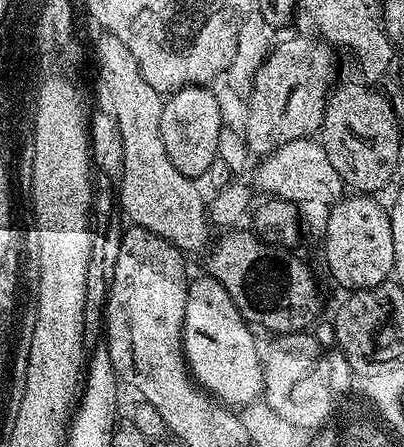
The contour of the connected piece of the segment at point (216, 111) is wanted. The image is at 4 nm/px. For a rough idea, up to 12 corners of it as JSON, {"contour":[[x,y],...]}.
{"contour":[[191,86],[165,97],[172,166],[201,178],[219,159],[220,106]]}

